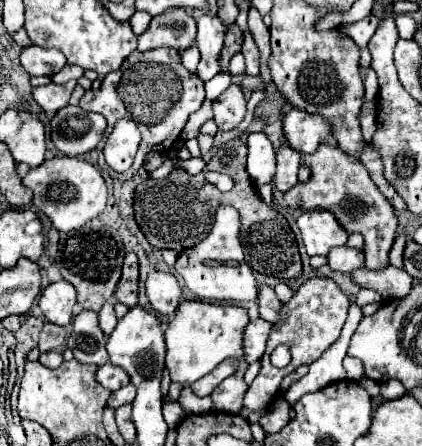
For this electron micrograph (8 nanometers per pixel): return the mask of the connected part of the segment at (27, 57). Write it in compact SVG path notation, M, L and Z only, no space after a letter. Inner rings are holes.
M30 45L26 49L22 49L20 55L22 67L32 75L32 77L52 77L54 73L58 73L64 65L66 65L66 57L56 51L56 49L42 49L38 45Z

